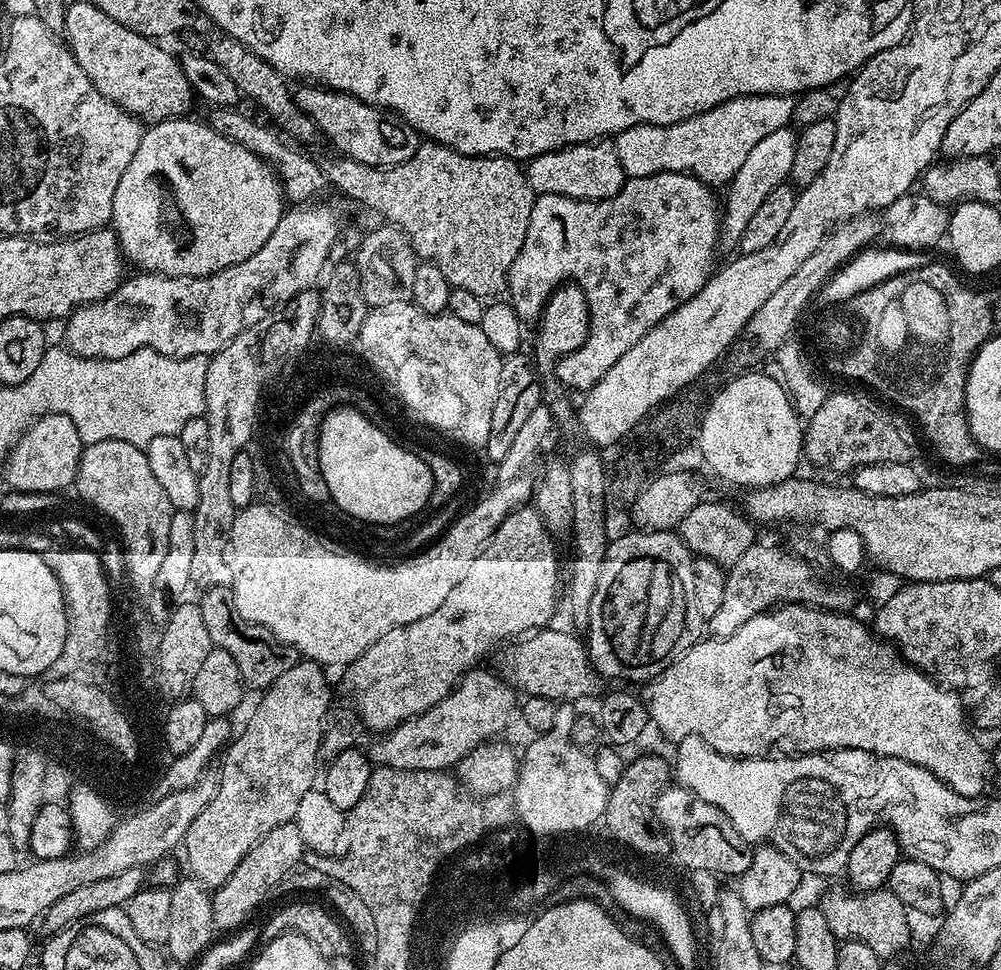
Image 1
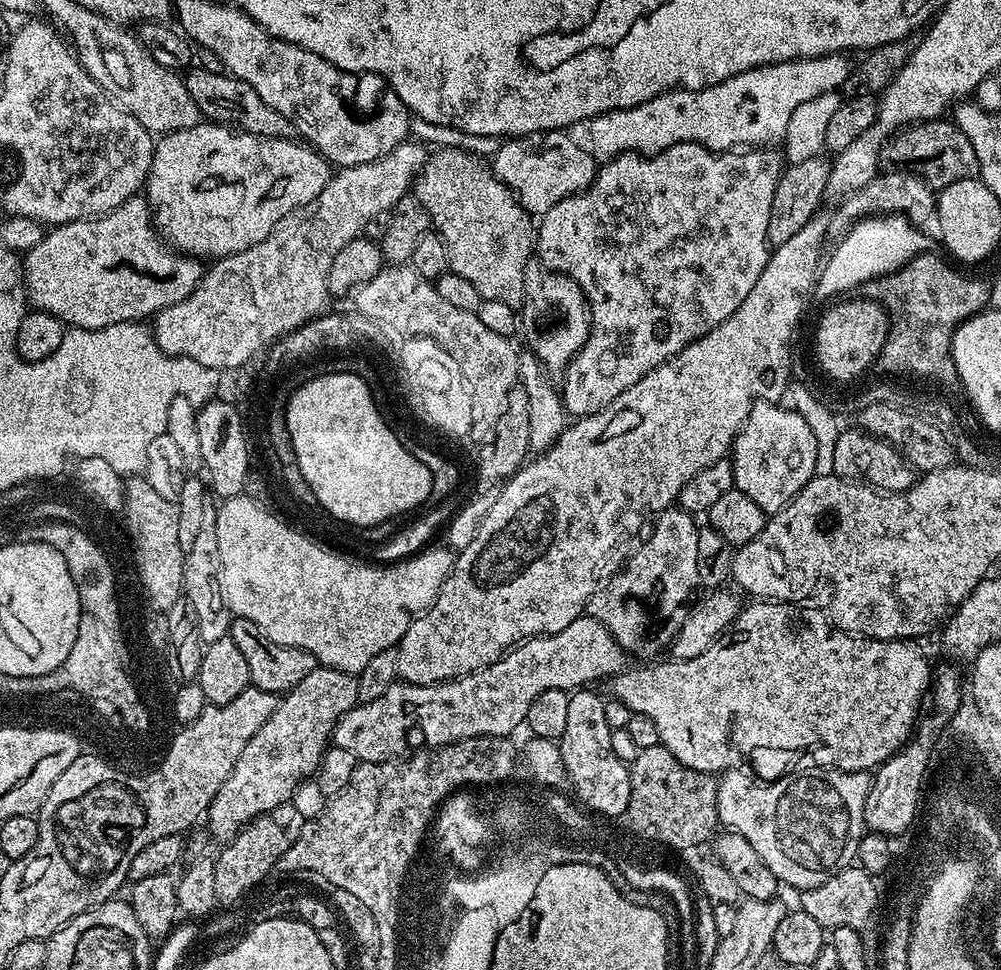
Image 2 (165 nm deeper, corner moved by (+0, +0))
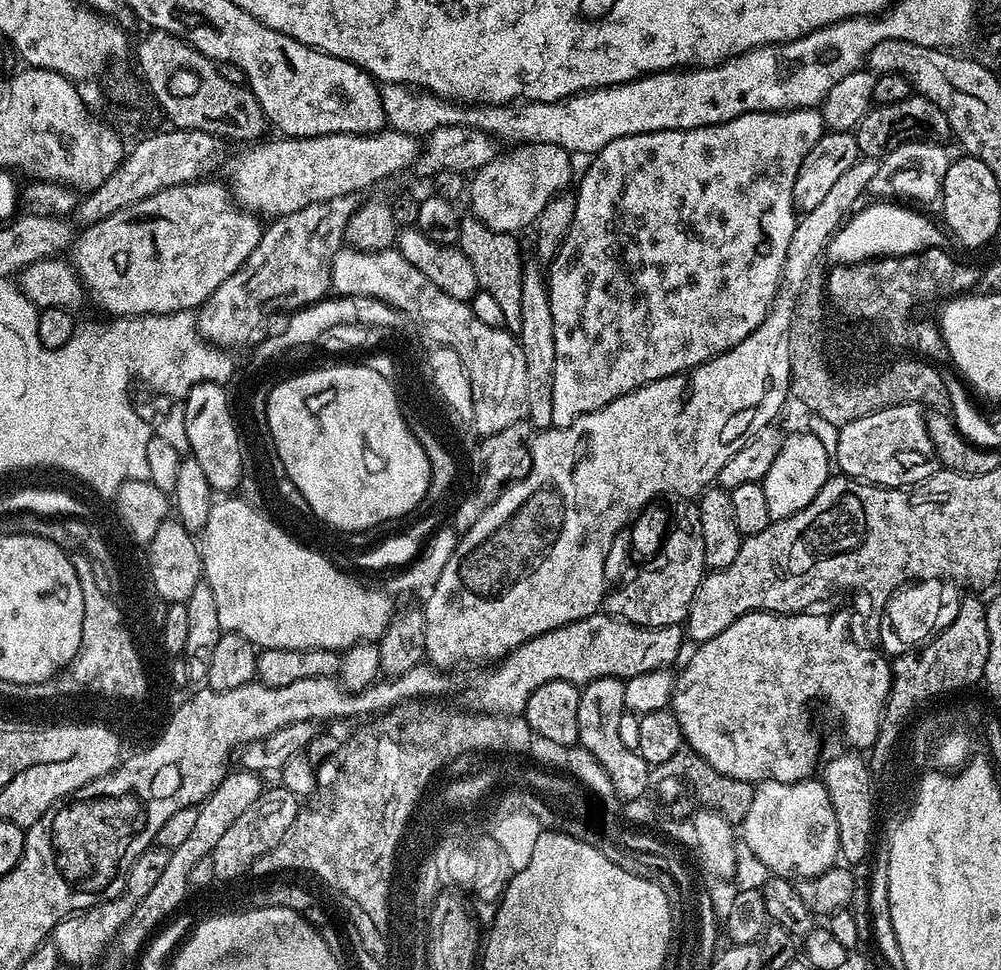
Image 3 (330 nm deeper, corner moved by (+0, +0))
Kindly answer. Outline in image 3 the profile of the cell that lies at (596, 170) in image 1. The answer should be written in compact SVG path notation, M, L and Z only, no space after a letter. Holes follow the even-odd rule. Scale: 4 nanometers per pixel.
M522 144L508 150L505 156L504 153L497 155L486 166L476 169L471 177L472 185L467 185L467 199L472 199L471 215L495 232L520 234L523 228L531 229L538 214L542 214L546 202L569 187L568 183L572 180L572 160L573 157L556 144Z

